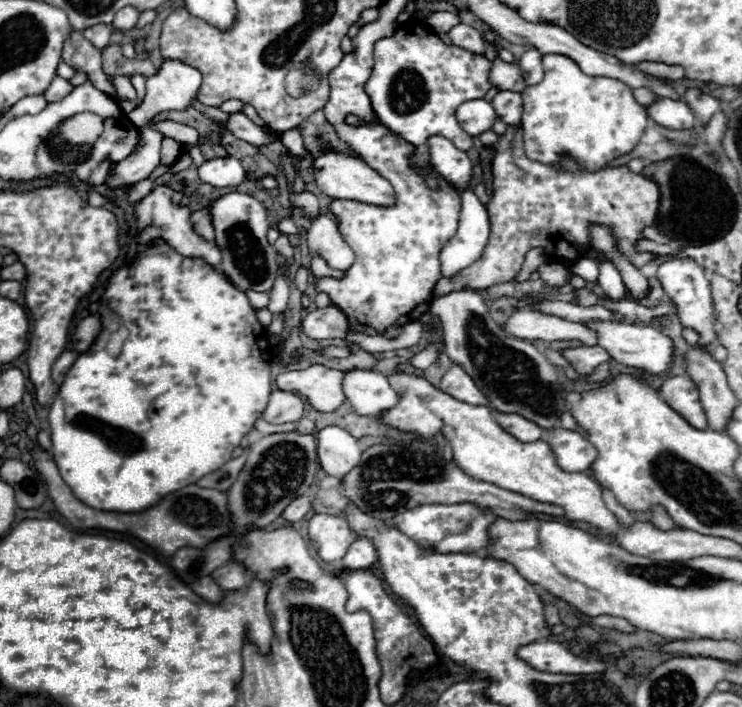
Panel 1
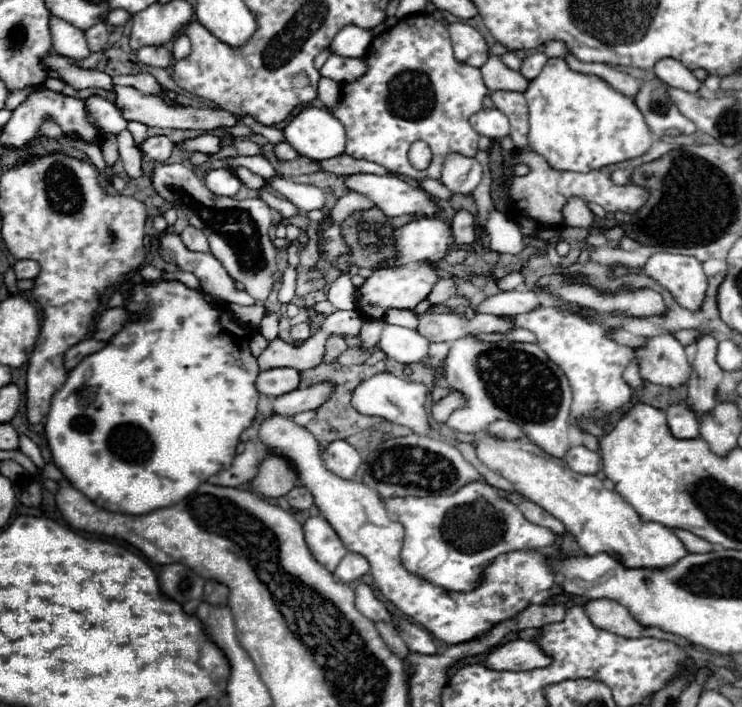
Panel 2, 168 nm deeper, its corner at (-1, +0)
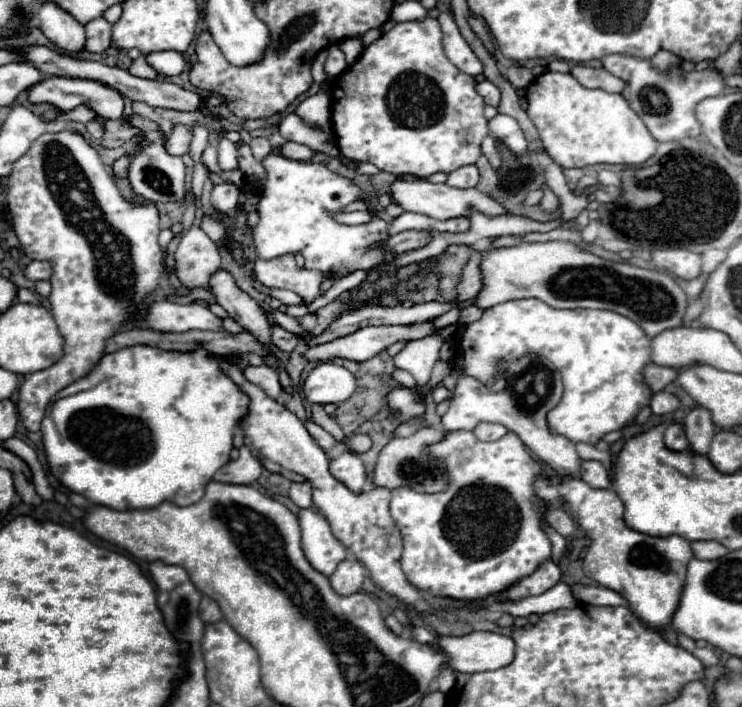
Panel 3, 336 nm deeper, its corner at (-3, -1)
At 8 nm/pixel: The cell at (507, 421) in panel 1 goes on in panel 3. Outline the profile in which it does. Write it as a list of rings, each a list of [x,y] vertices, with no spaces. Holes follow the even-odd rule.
[[[481,422],[473,434],[479,438],[479,440],[485,440],[485,442],[493,442],[493,440],[499,440],[501,436],[507,434],[507,428],[501,426],[501,424],[491,424],[491,422]]]

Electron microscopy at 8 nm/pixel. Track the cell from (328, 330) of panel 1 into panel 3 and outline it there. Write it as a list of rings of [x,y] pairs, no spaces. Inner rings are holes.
[[[273,328],[271,330],[271,342],[273,342],[273,346],[277,346],[283,352],[291,352],[299,344],[299,338],[283,328]]]

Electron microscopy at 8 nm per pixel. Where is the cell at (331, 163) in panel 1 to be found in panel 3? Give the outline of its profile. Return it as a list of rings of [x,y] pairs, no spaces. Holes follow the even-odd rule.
[[[397,180],[391,186],[391,194],[393,194],[393,200],[403,210],[419,212],[419,214],[431,216],[435,220],[449,220],[449,218],[459,218],[459,216],[469,218],[469,214],[473,214],[473,212],[481,212],[485,216],[501,216],[501,214],[507,214],[507,208],[497,198],[493,198],[489,194],[483,194],[477,188],[459,190],[459,188],[451,188],[447,184],[431,184],[427,180],[413,180],[413,182]]]

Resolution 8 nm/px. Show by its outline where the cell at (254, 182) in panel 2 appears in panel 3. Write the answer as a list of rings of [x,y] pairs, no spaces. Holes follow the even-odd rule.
[[[223,138],[219,142],[219,166],[223,170],[235,170],[237,168],[237,148],[227,138]]]

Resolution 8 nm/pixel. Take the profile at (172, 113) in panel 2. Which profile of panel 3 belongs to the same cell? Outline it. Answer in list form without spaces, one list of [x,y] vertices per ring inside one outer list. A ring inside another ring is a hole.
[[[49,76],[49,78],[43,78],[41,82],[33,84],[27,90],[27,96],[29,96],[31,104],[51,104],[51,106],[57,106],[65,112],[69,112],[77,106],[87,106],[103,118],[117,118],[117,120],[123,118],[123,96],[117,90],[113,90],[113,88],[101,84],[101,82],[93,82],[93,80],[75,80],[75,78],[63,78],[63,76]]]

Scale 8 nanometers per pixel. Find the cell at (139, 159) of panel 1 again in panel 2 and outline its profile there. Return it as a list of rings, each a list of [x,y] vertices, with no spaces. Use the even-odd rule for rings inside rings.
[[[165,135],[147,137],[147,139],[139,145],[139,149],[143,151],[143,155],[149,157],[149,159],[153,159],[155,163],[165,163],[165,161],[169,159],[173,147],[175,147],[175,143],[169,141]]]

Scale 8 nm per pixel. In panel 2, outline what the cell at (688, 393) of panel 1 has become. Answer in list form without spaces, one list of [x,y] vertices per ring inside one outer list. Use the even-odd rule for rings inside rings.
[[[685,401],[667,407],[667,423],[669,423],[671,433],[679,439],[699,437],[699,425],[701,425],[699,417],[695,417],[695,413],[687,409]]]

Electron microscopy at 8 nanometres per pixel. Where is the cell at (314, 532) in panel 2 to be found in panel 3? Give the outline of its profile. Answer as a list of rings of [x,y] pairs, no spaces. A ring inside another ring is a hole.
[[[311,508],[299,512],[299,524],[301,546],[309,564],[317,572],[331,576],[337,564],[347,558],[347,548],[333,536],[325,516],[319,514],[317,518],[317,514]]]

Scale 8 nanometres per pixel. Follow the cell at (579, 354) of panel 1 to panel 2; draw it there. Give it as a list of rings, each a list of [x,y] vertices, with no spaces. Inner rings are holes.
[[[539,307],[531,313],[511,317],[515,327],[529,329],[537,335],[537,345],[555,361],[567,375],[573,389],[573,405],[571,405],[571,425],[577,425],[579,417],[603,417],[619,407],[623,407],[631,399],[629,385],[623,381],[625,367],[633,361],[633,349],[617,345],[607,339],[607,327],[601,323],[589,323],[587,319],[577,315],[579,307],[555,309],[555,307]]]

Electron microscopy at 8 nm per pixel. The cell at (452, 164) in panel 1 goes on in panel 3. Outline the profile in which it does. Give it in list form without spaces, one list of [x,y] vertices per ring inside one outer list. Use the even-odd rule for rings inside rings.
[[[463,166],[449,174],[447,184],[453,188],[475,188],[479,182],[479,172],[475,166]]]

